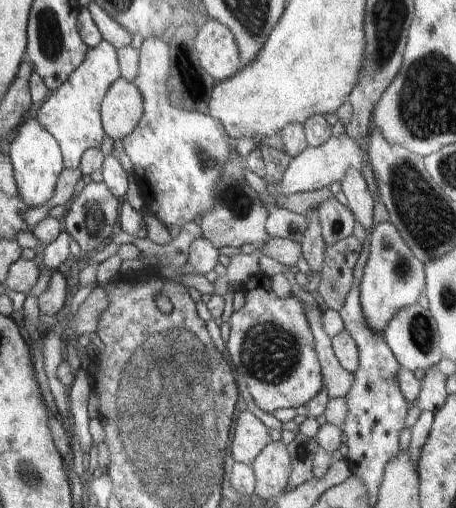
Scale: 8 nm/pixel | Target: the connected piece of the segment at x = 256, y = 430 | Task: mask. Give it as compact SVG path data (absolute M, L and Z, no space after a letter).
M244 410L237 415L235 435L231 443L232 461L252 466L255 457L272 442L269 428L251 411Z

